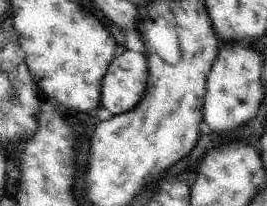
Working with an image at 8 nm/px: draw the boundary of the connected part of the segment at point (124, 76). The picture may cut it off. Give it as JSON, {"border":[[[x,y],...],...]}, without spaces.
{"border":[[[125,50],[115,56],[101,84],[101,105],[113,115],[131,111],[145,95],[149,77],[146,56],[139,51]]]}

